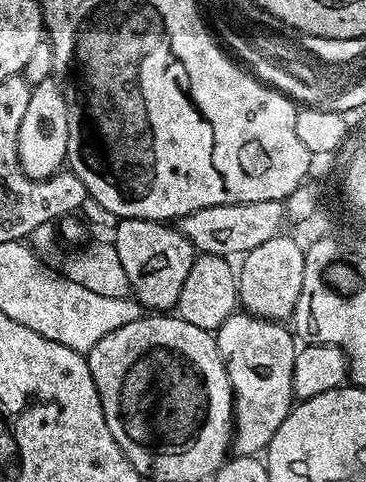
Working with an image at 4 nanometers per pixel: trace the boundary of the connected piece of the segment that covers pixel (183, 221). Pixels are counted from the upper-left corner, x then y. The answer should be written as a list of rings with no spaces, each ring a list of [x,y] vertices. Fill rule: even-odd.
[[[256,200],[255,202],[237,202],[236,204],[216,204],[212,208],[200,208],[177,219],[177,229],[190,241],[198,254],[215,254],[221,258],[233,259],[234,254],[245,256],[252,248],[260,248],[264,240],[279,237],[281,226],[286,222],[286,208],[276,200]]]

